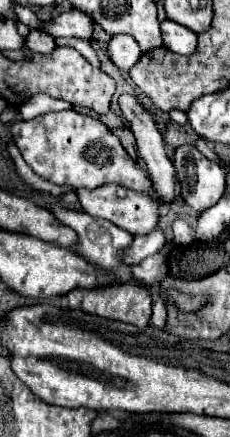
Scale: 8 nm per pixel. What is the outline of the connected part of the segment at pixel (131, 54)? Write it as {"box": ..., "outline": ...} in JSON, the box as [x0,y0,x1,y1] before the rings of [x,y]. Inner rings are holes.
{"box":[109,34,143,70],"outline":[[[129,34],[113,36],[109,42],[109,52],[111,52],[113,64],[119,66],[121,70],[129,70],[137,62],[137,58],[141,58],[143,54],[137,40],[133,40],[133,36]]]}

